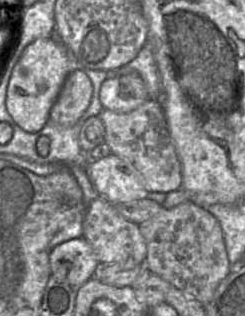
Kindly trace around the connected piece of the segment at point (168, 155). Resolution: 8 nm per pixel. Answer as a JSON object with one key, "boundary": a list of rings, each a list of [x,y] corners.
{"boundary":[[[148,98],[136,109],[118,113],[103,109],[98,115],[105,126],[105,143],[112,153],[130,162],[140,173],[148,192],[168,193],[182,187],[182,166],[171,138],[164,108]]]}

